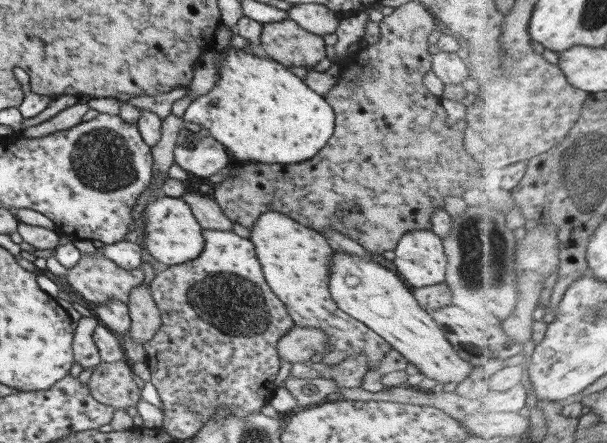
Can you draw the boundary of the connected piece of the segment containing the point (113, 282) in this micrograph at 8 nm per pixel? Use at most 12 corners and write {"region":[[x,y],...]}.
{"region":[[81,253],[65,279],[95,305],[126,303],[140,268],[121,269],[98,253]]}

